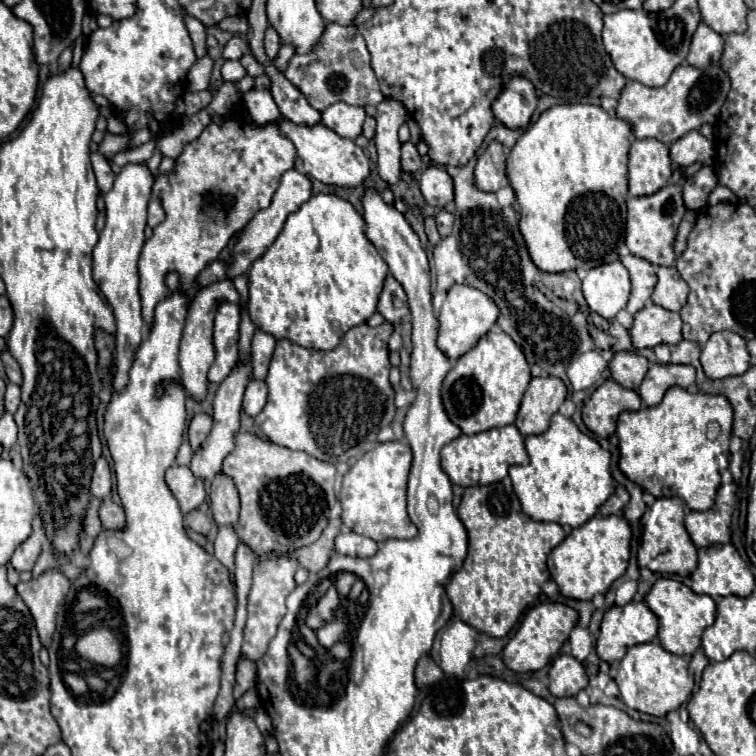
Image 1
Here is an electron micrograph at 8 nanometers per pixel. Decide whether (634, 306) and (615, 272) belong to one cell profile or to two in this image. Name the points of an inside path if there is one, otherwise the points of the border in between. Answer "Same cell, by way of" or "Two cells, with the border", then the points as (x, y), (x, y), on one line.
Two cells, with the border (619, 260), (626, 267), (626, 270), (628, 270), (631, 280), (631, 294), (626, 309)

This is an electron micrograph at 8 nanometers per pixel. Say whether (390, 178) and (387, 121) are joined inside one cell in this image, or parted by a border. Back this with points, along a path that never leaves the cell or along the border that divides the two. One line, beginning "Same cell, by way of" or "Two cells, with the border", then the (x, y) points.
Same cell, by way of (391, 159)

